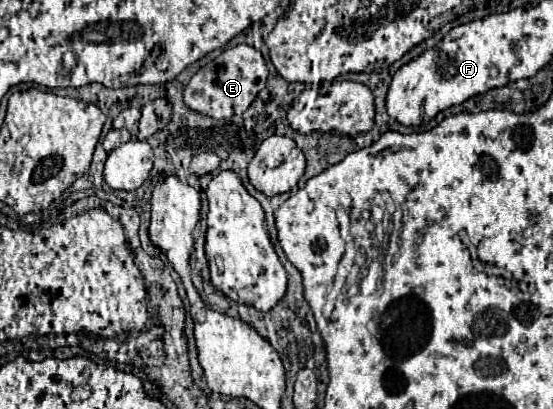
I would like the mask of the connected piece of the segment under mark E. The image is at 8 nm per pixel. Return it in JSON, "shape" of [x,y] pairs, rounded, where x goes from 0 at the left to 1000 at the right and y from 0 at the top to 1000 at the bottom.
{"shape":[[[429,110],[418,120],[407,120],[396,139],[378,149],[371,164],[363,164],[335,213],[335,257],[349,271],[360,271],[367,281],[378,281],[385,291],[410,291],[421,281],[436,281],[447,271],[447,262],[458,252],[465,227],[479,213],[483,198],[483,159],[472,134],[454,110]]]}

